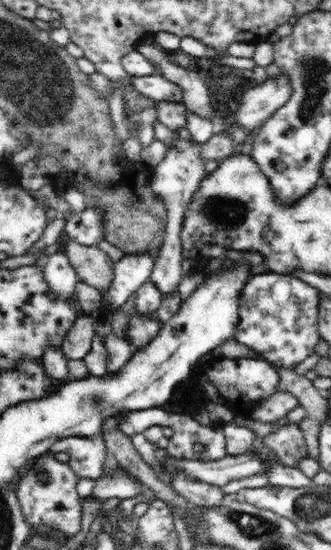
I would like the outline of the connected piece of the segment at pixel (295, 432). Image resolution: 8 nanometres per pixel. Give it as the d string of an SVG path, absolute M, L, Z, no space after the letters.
M300 422L286 423L259 439L268 450L274 452L276 460L285 466L297 467L301 458L309 457Z

